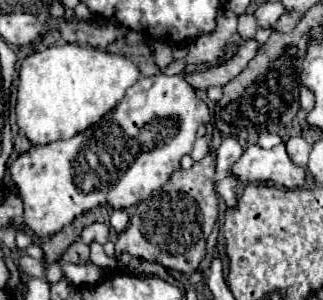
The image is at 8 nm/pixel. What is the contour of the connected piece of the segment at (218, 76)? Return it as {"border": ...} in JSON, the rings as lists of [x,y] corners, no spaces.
{"border":[[[248,40],[226,62],[222,62],[218,66],[212,66],[212,68],[208,68],[204,72],[182,74],[182,76],[186,78],[186,82],[190,86],[194,86],[198,90],[206,90],[210,86],[224,86],[224,84],[228,84],[232,78],[236,78],[246,68],[246,64],[256,56],[256,52],[258,52],[258,44],[254,40]]]}

